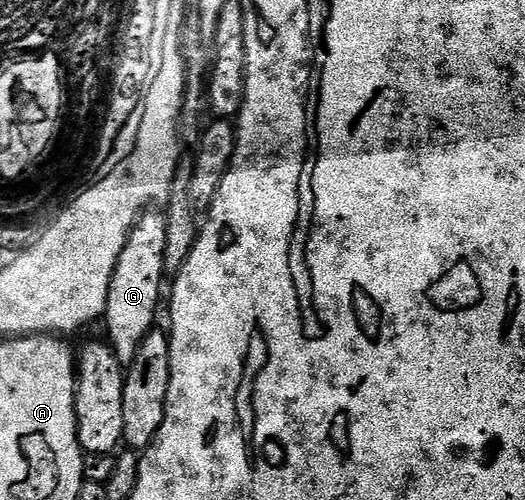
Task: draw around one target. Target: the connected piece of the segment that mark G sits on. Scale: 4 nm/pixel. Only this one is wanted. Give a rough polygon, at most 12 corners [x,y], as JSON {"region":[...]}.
{"region":[[141,214],[102,319],[126,368],[157,325],[168,219]]}

